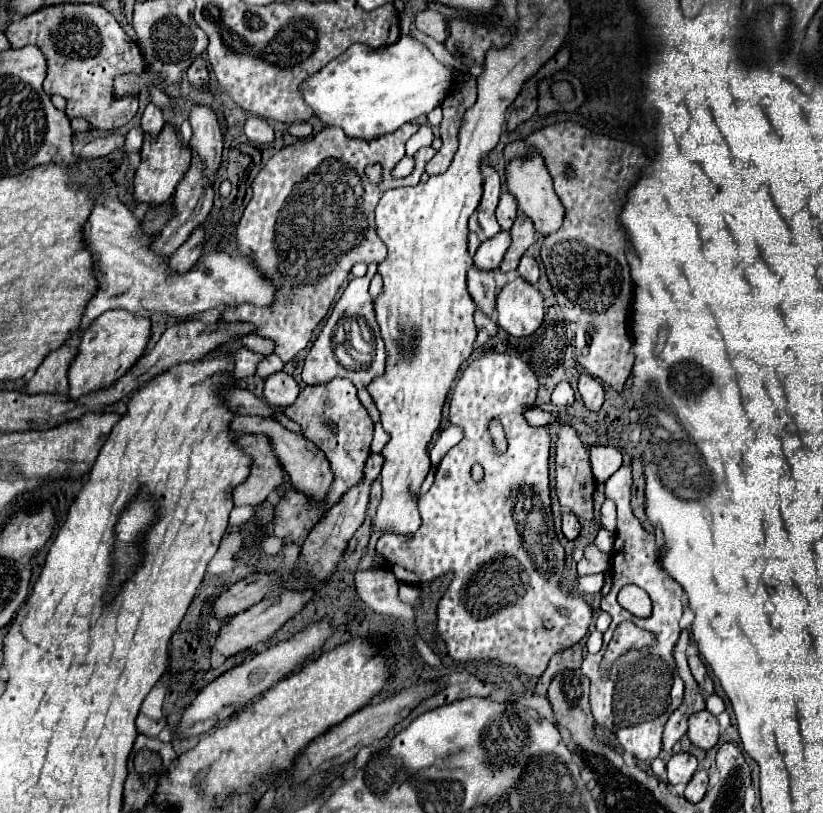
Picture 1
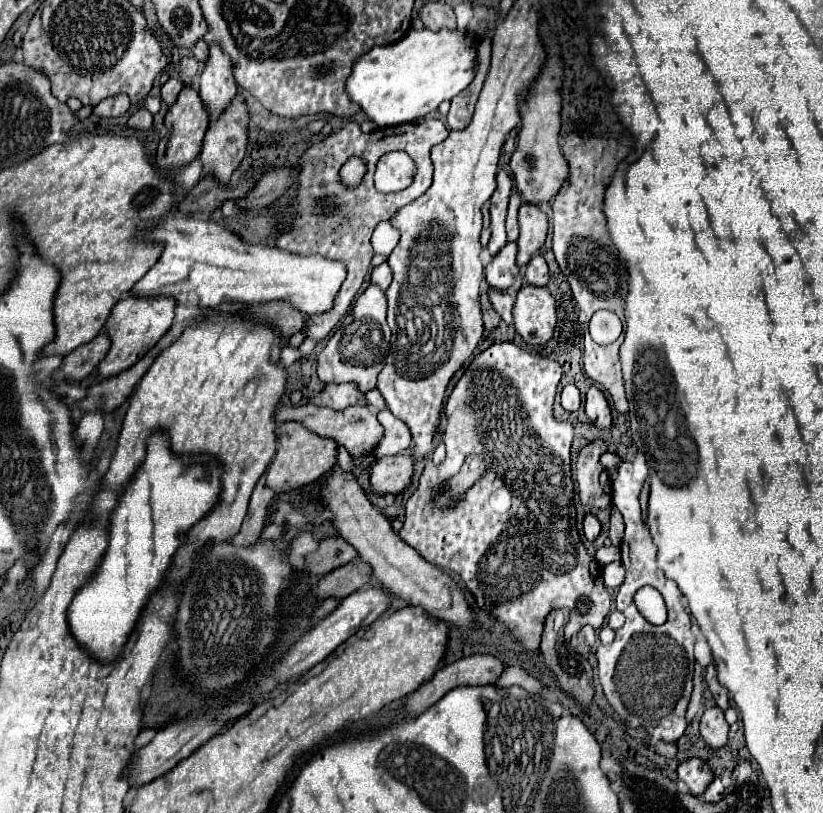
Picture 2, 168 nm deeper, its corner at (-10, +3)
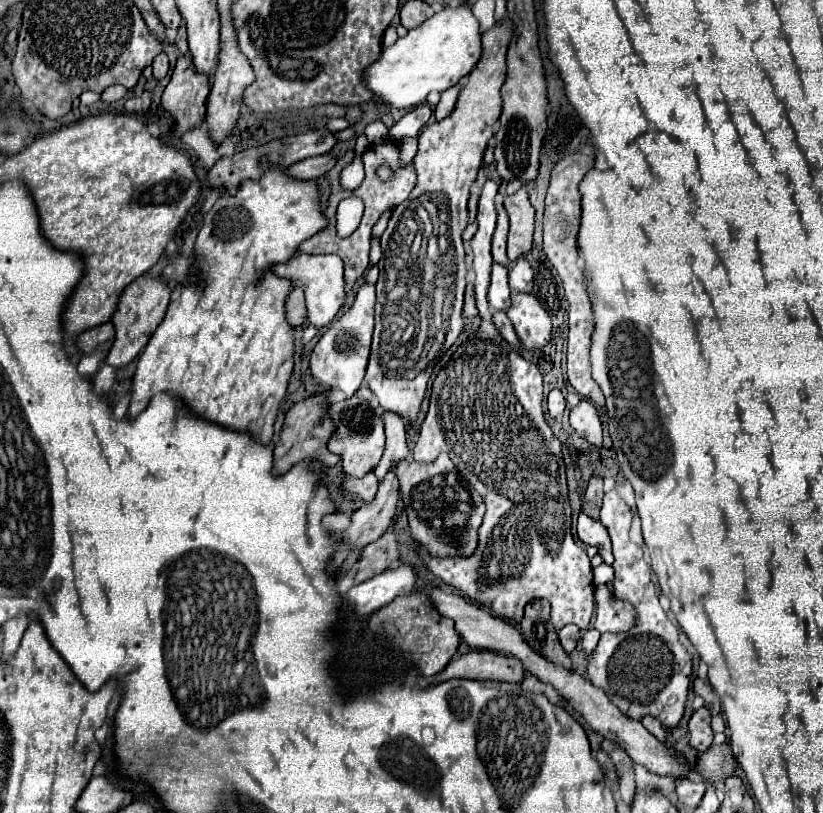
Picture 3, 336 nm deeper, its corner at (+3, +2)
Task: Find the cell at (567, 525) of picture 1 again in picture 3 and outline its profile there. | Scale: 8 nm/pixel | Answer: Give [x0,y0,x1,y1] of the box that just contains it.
[577,514,609,546]

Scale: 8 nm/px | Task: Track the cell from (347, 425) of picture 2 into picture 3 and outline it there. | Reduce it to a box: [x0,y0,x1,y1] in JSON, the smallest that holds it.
[327,396,385,476]

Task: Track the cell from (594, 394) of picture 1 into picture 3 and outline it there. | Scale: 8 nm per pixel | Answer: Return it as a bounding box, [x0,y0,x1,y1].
[571,400,601,446]

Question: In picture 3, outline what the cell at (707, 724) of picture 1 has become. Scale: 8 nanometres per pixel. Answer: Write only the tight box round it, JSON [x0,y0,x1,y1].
[689,708,713,752]

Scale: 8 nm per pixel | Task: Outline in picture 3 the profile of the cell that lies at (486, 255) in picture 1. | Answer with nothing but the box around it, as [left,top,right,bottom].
[489,262,511,310]

